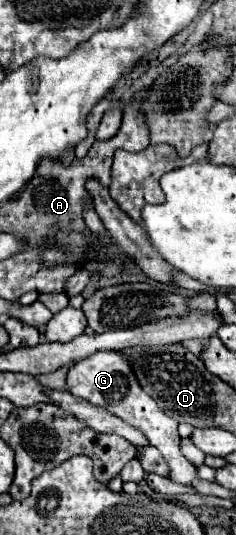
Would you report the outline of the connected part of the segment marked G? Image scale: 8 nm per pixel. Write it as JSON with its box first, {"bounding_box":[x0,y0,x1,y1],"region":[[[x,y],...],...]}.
{"bounding_box":[66,351,198,485],"region":[[[98,351],[96,355],[90,355],[88,359],[82,359],[80,363],[74,363],[68,371],[66,383],[70,387],[70,393],[74,397],[82,397],[98,407],[108,409],[110,413],[114,413],[116,417],[124,419],[126,423],[138,427],[150,441],[150,445],[158,447],[158,451],[162,453],[162,457],[166,459],[166,463],[170,465],[172,473],[168,475],[170,481],[174,483],[182,483],[182,485],[192,485],[194,479],[198,479],[196,475],[196,467],[180,453],[180,435],[178,435],[178,423],[168,417],[154,399],[150,399],[148,395],[144,395],[142,387],[138,385],[128,361],[124,355],[116,353],[116,351]]]}

